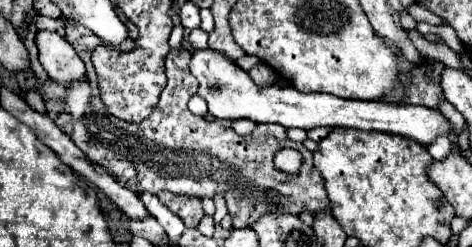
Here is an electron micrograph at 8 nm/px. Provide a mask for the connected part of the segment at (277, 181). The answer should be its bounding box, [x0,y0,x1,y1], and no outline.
[16,16,330,228]

